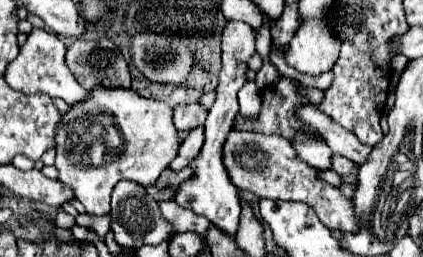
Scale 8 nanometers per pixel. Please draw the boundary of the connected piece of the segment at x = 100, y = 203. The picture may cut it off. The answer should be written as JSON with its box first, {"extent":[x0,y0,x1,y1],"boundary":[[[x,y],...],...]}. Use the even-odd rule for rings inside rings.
{"extent":[56,88,178,216],"boundary":[[[92,88],[88,100],[84,104],[72,106],[66,114],[62,114],[60,128],[56,132],[56,168],[58,180],[68,186],[76,198],[84,204],[88,214],[102,216],[108,214],[110,208],[110,194],[116,182],[128,178],[138,180],[142,186],[152,186],[160,172],[172,162],[178,154],[178,134],[172,124],[172,108],[164,102],[142,98],[130,88]],[[100,114],[112,114],[116,126],[122,134],[122,150],[112,150],[108,160],[104,158],[100,164],[94,164],[90,158],[90,144],[82,142],[82,132],[86,132],[92,122],[100,122]]]}

